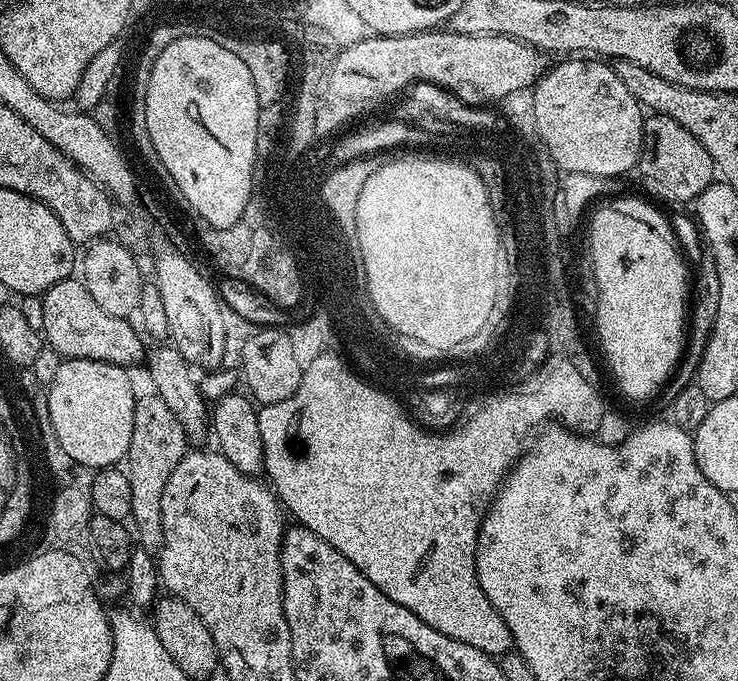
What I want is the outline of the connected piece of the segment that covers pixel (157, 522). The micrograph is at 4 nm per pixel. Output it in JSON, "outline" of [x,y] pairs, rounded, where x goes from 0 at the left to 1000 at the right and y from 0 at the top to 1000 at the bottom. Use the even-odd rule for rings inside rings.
{"outline":[[[210,579],[191,580],[182,596],[182,637],[176,637],[176,655],[171,671],[171,692],[176,702],[176,759],[182,793],[196,811],[215,812],[222,799],[220,790],[220,720],[236,696],[236,684],[257,661],[257,642],[247,631],[247,620],[236,614],[236,602]]]}

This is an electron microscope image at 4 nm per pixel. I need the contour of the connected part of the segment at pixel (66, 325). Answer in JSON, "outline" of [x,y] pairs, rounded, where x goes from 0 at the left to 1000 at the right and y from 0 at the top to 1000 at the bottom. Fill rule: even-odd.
{"outline":[[[93,408],[68,420],[68,426],[57,435],[57,461],[60,463],[58,498],[64,510],[80,517],[83,524],[99,529],[137,529],[164,537],[180,537],[179,535],[187,533],[188,529],[191,533],[196,527],[198,510],[195,511],[194,502],[190,501],[191,489],[184,482],[186,489],[179,483],[180,471],[144,461],[144,457],[127,443],[127,438],[118,429],[118,420],[107,410]]]}

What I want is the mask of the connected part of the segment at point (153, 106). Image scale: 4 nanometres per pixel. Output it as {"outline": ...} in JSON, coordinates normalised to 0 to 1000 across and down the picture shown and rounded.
{"outline":[[[240,51],[214,79],[209,103],[203,103],[203,126],[198,126],[198,175],[206,206],[211,206],[214,232],[255,288],[251,301],[262,305],[283,335],[317,332],[333,308],[344,283],[347,256],[347,141],[344,115],[336,110],[333,91],[306,68],[287,62],[285,56]]]}

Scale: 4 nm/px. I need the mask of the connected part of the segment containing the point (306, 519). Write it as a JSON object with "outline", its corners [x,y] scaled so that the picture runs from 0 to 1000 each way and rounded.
{"outline":[[[439,523],[423,540],[408,545],[404,573],[393,584],[382,584],[382,590],[356,595],[351,606],[358,693],[378,739],[405,774],[419,775],[447,796],[523,878],[539,884],[539,890],[550,890],[556,902],[572,907],[577,919],[588,919],[593,931],[631,943],[631,949],[642,949],[668,966],[695,956],[686,913],[680,913],[648,855],[645,797],[653,743],[667,739],[706,664],[688,670],[675,655],[669,664],[659,664],[656,673],[634,673],[631,661],[618,658],[618,634],[610,643],[572,643],[539,608],[531,587],[520,587],[504,570],[482,564],[450,523]]]}

